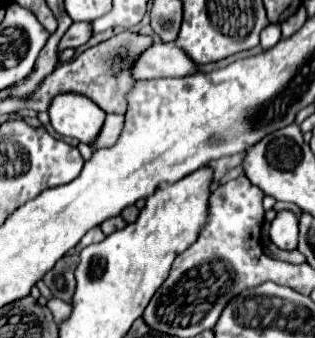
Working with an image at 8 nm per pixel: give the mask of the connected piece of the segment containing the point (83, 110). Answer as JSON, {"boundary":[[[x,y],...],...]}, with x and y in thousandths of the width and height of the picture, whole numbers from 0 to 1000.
{"boundary":[[[184,278],[159,308],[165,379],[197,402],[248,408],[292,432],[324,391],[337,337],[260,278]]]}

